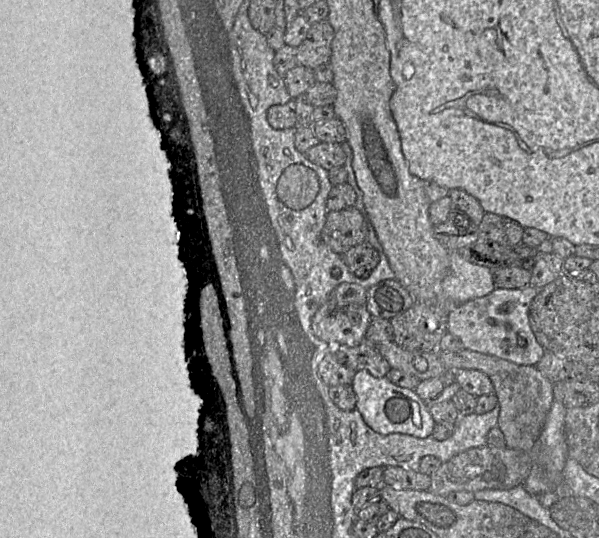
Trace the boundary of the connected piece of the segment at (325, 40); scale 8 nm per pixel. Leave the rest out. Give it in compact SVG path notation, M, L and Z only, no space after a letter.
M328 20L310 25L303 42L297 47L297 65L310 69L329 63L334 31Z

